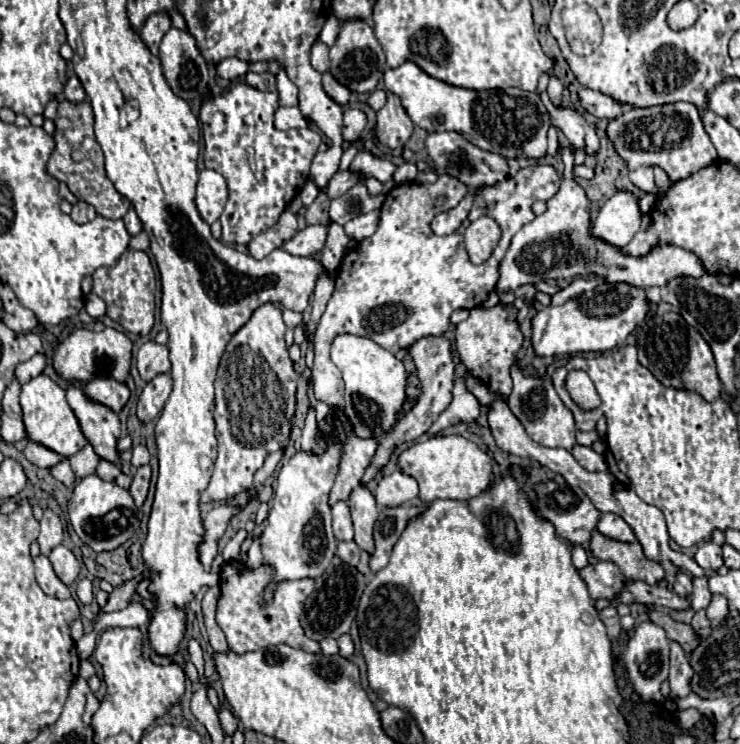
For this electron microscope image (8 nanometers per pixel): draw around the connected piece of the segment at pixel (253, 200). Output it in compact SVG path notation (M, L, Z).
M237 82L229 92L215 96L200 109L205 166L223 174L229 186L229 200L219 218L225 244L249 244L257 234L271 228L309 180L309 166L321 138L309 127L277 130L273 126L277 108L277 92L259 92L247 82Z

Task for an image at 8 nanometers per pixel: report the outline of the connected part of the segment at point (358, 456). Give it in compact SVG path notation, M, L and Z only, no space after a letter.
M343 438L343 458L339 464L339 476L329 496L329 504L347 500L349 492L361 482L367 464L371 464L381 438Z

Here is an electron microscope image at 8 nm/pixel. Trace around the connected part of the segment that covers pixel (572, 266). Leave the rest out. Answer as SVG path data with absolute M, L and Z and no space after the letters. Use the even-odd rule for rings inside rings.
M560 147L559 152L564 163L561 188L547 202L545 214L525 224L511 238L507 254L499 264L499 282L495 288L497 294L517 290L523 284L535 284L541 280L541 276L549 276L549 280L559 280L559 278L597 274L597 276L605 276L607 282L611 284L625 282L625 284L645 290L651 286L663 286L679 276L701 278L705 274L705 268L699 264L699 258L693 252L687 252L677 246L659 246L651 250L647 256L631 258L631 256L621 254L615 246L609 246L589 236L589 210L587 210L589 202L585 198L585 190L581 190L579 184L575 184L574 150L569 147ZM535 256L539 256L537 262L535 262ZM541 270L545 274L539 274Z

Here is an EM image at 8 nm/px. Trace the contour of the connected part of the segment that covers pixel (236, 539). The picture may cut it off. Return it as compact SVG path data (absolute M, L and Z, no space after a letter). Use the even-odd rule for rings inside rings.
M239 530L239 532L237 532L237 534L227 542L227 546L225 546L225 550L223 550L223 558L225 558L227 562L237 558L237 554L239 554L241 544L243 544L245 538L247 538L247 532L245 532L245 530Z

